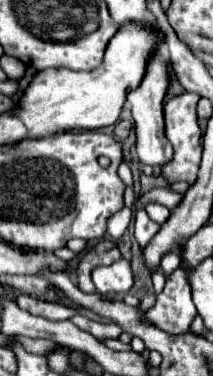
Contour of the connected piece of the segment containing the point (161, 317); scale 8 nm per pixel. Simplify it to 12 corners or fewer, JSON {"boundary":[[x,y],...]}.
{"boundary":[[186,267],[166,281],[146,321],[166,333],[190,331],[196,307]]}

